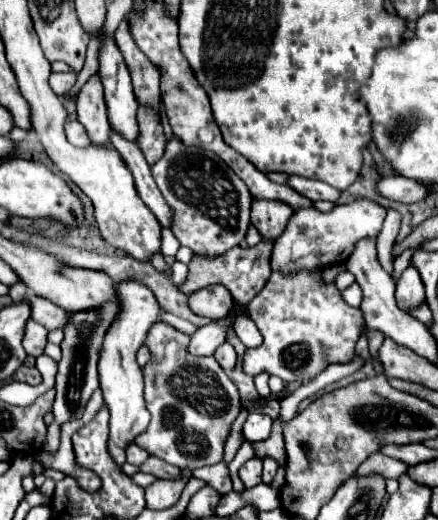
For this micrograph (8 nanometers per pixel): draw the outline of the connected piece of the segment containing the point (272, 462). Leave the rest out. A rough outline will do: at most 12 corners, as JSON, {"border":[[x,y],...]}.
{"border":[[263,458],[263,482],[273,482],[277,468],[275,458]]}

